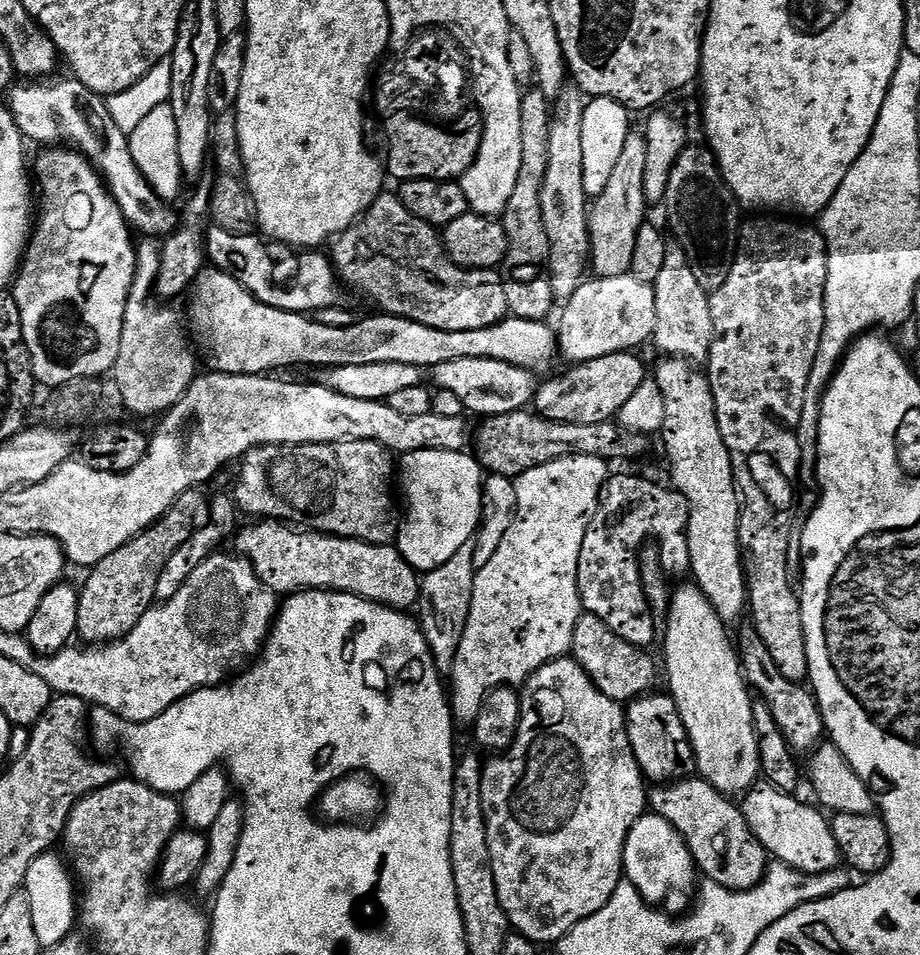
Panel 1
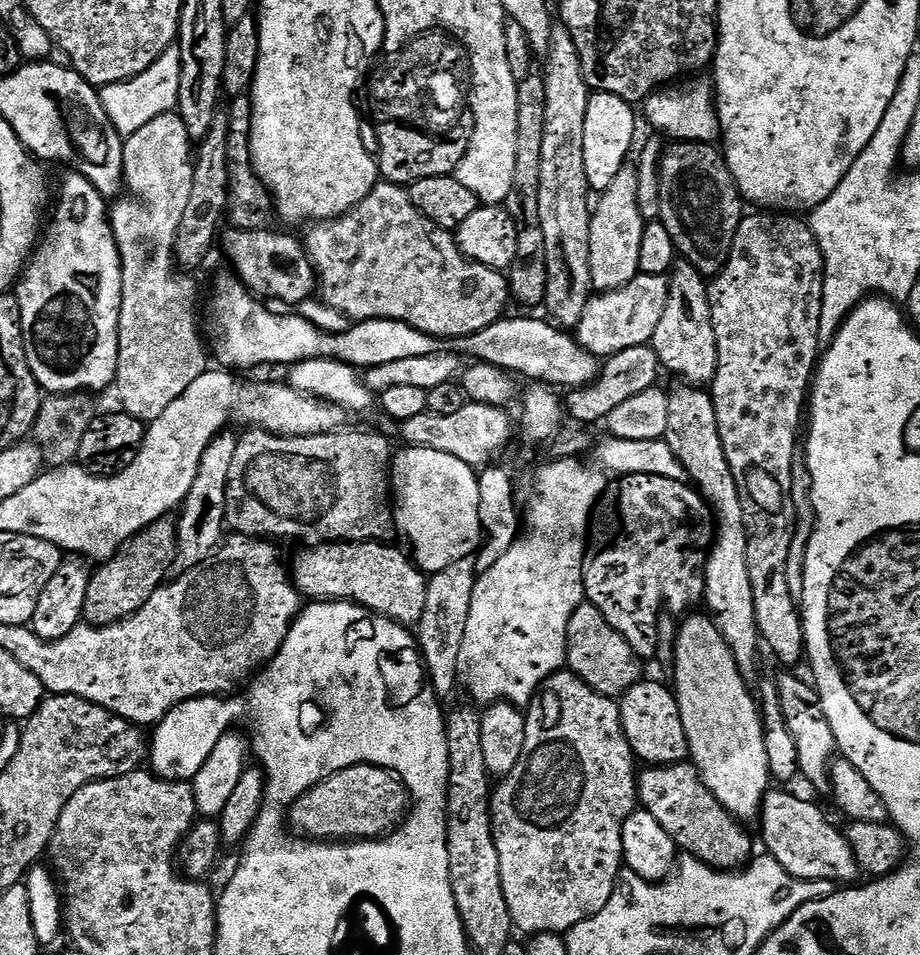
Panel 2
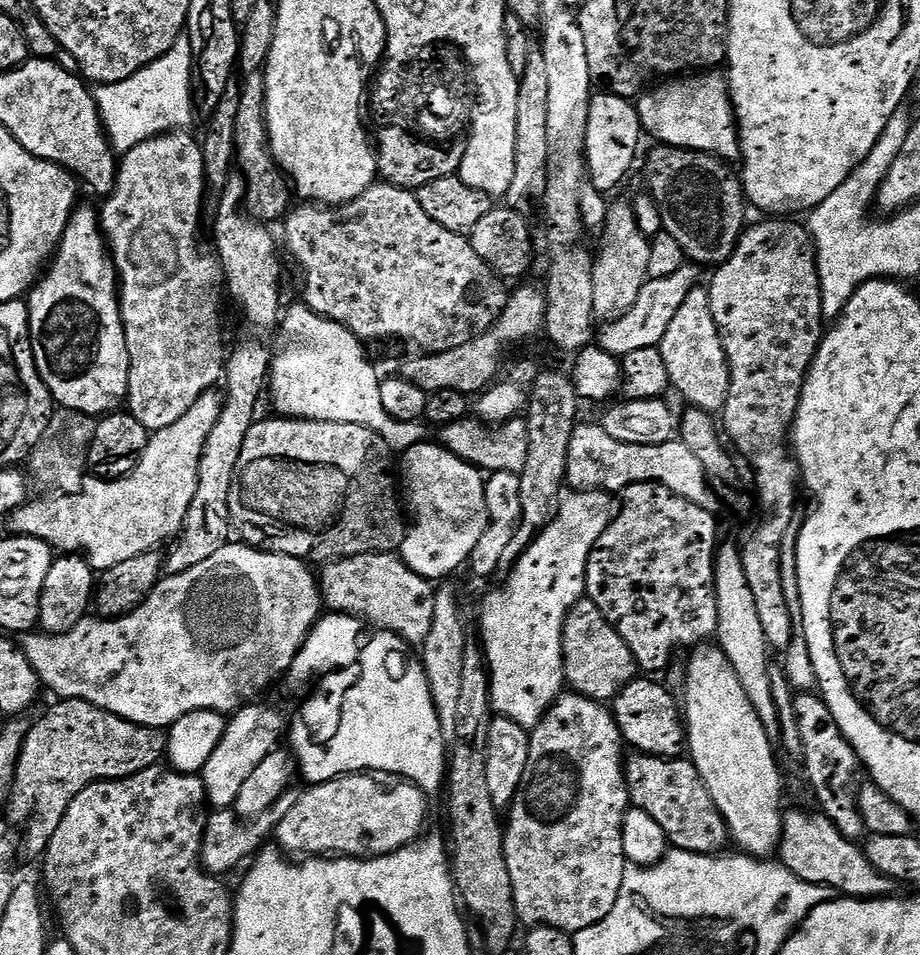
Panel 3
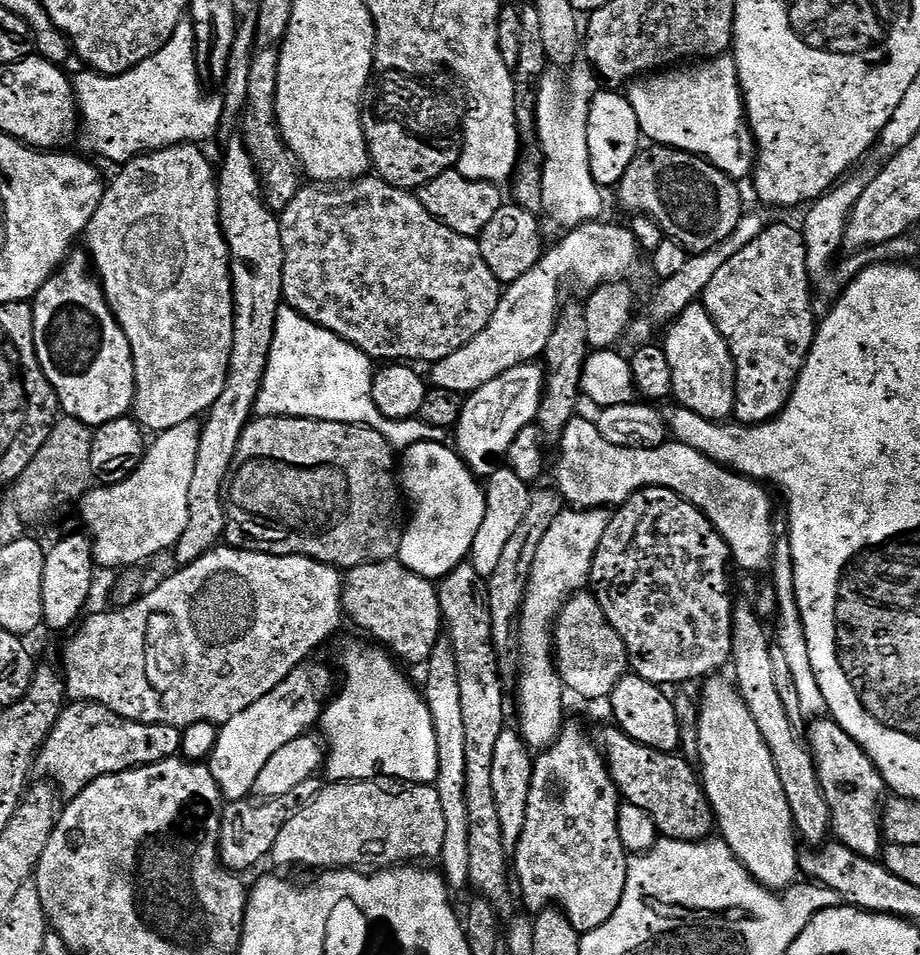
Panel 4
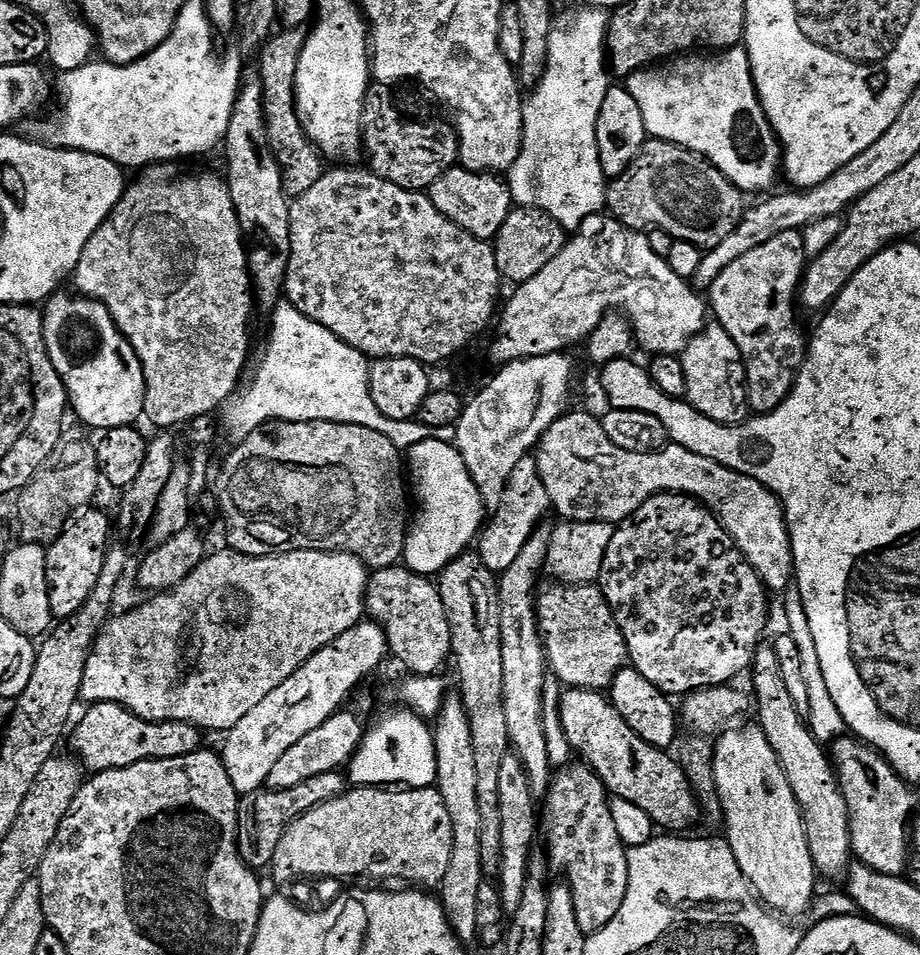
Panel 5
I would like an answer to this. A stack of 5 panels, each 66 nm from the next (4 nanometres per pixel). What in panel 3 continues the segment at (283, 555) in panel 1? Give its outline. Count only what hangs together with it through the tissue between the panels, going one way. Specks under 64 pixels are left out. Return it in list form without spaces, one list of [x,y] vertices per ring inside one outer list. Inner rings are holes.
[[[371,552],[331,561],[319,569],[318,587],[323,603],[329,604],[333,613],[359,616],[377,629],[401,636],[405,645],[422,642],[430,634],[436,588],[433,581],[410,570],[399,555]]]

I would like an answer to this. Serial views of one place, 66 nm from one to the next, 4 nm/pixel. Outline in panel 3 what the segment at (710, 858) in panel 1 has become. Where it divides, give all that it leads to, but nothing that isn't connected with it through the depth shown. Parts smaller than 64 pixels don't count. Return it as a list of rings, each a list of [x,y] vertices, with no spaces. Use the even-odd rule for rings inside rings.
[[[632,754],[626,760],[628,799],[631,807],[642,810],[662,826],[673,849],[715,856],[730,844],[728,823],[722,818],[710,790],[702,782],[691,759],[667,760],[661,756]]]

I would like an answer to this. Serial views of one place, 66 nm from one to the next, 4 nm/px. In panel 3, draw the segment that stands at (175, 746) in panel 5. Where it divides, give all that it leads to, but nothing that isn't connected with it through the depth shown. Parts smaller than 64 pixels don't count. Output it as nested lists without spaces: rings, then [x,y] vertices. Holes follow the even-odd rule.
[[[85,700],[55,701],[56,705],[29,727],[17,760],[6,810],[16,820],[24,820],[37,812],[28,824],[22,848],[36,858],[43,857],[58,822],[66,814],[70,802],[82,790],[102,780],[121,780],[147,768],[155,768],[165,759],[168,738],[163,728],[135,724],[110,714]]]

